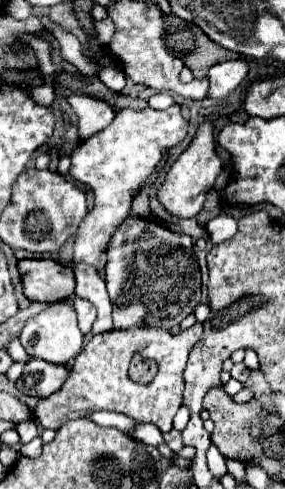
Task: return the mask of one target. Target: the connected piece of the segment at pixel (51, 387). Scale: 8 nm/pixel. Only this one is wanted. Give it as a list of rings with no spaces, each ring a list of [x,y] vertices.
[[[30,359],[24,365],[24,371],[16,381],[16,387],[30,397],[50,397],[64,385],[68,375],[70,371],[64,365],[52,365],[40,359]]]

